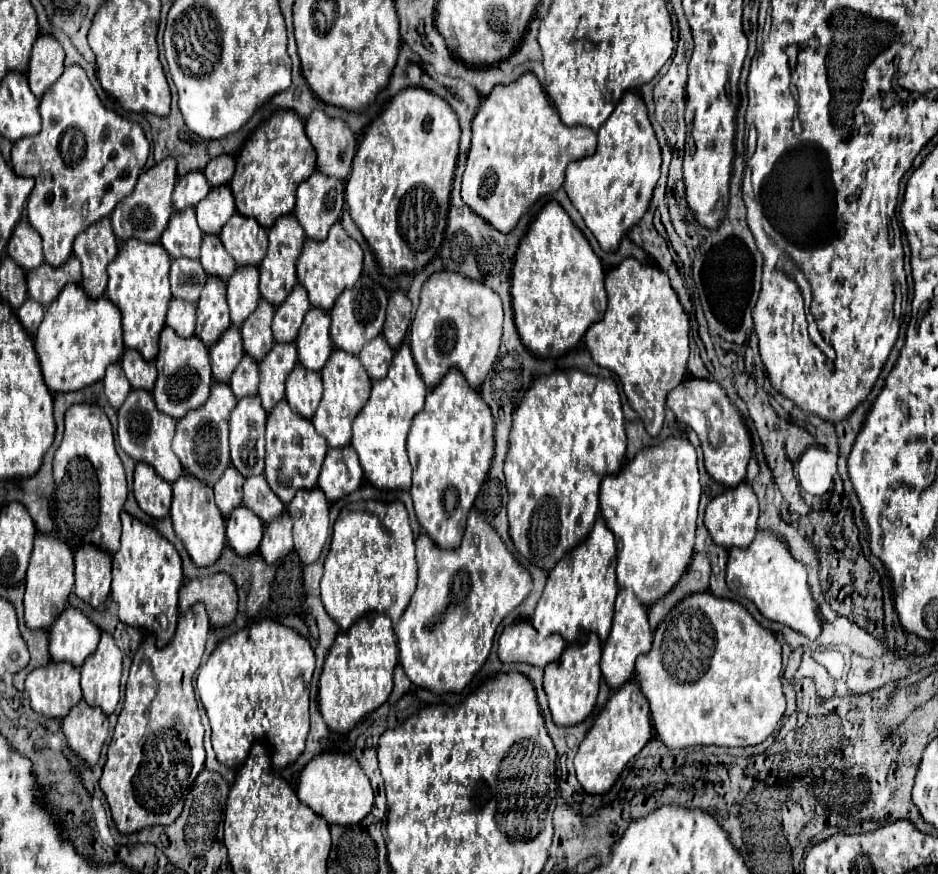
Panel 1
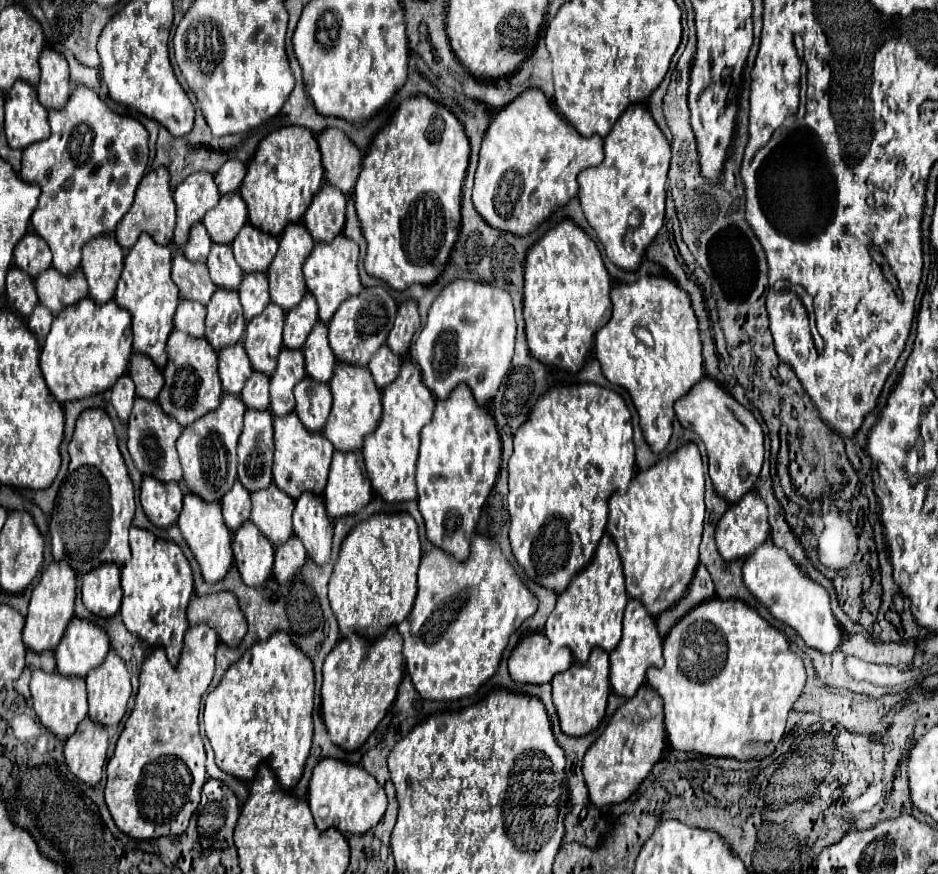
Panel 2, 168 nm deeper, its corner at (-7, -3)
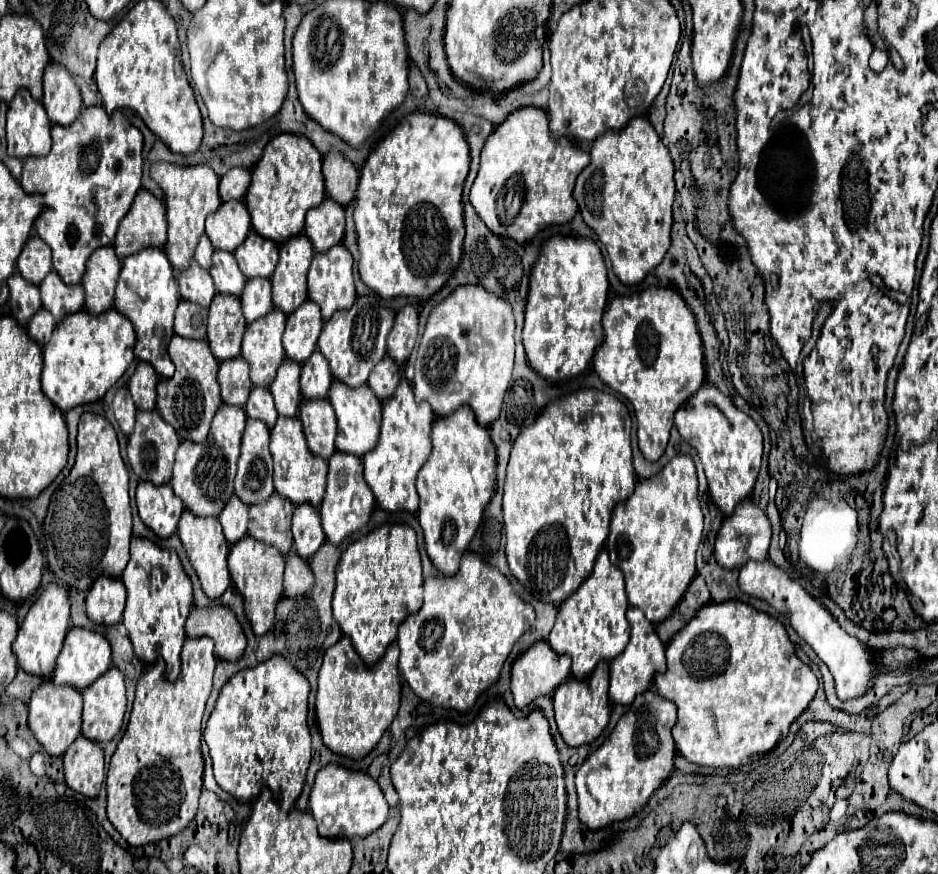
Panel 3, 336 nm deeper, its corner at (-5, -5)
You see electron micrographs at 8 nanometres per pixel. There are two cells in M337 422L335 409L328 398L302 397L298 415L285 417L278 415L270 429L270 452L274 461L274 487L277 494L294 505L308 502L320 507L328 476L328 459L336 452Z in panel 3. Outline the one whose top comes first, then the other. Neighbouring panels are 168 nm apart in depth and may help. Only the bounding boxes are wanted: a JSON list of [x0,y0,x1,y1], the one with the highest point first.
[[298,397,337,460],[270,415,328,508]]

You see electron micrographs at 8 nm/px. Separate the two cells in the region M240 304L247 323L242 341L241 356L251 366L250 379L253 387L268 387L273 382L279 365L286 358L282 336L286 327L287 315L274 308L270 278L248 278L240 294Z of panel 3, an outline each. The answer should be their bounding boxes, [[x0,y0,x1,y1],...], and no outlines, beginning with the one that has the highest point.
[[240,278,273,324],[241,308,287,387]]

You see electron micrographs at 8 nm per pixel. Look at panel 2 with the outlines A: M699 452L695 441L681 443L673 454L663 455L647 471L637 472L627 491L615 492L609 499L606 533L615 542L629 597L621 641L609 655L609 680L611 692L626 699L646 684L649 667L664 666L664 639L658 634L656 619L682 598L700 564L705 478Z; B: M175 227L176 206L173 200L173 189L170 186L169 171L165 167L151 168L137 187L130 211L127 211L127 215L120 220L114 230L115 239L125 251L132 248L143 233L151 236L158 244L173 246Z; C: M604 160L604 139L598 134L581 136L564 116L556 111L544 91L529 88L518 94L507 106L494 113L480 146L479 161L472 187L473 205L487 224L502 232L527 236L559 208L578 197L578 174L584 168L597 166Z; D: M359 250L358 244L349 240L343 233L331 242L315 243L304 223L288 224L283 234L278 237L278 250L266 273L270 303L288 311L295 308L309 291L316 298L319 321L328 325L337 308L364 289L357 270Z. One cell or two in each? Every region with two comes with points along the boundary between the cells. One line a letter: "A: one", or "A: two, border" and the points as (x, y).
A: two, border (629, 598), (637, 599), (655, 619)
B: one
C: one
D: two, border (315, 243), (302, 267), (303, 279), (308, 290)

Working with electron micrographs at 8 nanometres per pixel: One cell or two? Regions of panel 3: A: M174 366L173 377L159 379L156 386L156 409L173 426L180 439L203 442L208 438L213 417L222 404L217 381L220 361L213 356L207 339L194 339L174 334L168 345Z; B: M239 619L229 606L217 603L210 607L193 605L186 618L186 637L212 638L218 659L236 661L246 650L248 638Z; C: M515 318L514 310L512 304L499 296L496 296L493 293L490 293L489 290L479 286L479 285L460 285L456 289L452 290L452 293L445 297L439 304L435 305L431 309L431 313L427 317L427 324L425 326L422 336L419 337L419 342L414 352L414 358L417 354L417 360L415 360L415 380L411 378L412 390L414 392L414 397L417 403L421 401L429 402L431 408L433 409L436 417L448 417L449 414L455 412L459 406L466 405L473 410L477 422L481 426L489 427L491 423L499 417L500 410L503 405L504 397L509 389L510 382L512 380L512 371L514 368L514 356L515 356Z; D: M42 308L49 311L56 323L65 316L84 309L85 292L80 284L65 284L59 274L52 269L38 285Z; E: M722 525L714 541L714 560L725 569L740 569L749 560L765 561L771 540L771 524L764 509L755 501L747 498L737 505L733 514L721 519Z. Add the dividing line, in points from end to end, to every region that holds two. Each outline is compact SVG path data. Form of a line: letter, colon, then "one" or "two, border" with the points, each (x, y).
A: one
B: one
C: one
D: one
E: one

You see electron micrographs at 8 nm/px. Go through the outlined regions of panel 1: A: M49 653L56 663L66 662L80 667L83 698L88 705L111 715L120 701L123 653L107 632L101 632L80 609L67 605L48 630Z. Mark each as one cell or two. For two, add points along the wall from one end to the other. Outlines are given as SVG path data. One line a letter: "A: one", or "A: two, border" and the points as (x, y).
A: two, border (101, 632), (97, 645), (81, 663), (80, 667)

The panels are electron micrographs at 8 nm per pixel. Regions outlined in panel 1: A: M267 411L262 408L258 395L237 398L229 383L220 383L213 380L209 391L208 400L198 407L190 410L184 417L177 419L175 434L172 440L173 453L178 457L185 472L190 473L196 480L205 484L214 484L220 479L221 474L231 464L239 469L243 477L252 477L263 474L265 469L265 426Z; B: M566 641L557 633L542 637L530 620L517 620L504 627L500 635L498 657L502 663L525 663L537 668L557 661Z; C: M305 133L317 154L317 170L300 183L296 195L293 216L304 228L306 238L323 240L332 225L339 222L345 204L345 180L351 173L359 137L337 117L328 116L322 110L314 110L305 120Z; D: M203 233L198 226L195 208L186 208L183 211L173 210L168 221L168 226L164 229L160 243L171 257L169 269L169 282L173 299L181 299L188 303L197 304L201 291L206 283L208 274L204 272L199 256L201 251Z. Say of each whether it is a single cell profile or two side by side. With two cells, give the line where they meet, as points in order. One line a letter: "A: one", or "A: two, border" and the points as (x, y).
A: two, border (238, 400), (230, 413), (228, 421), (228, 449), (231, 463)
B: one
C: two, border (316, 170), (330, 175), (344, 180)
D: two, border (171, 259), (187, 257), (198, 260)

